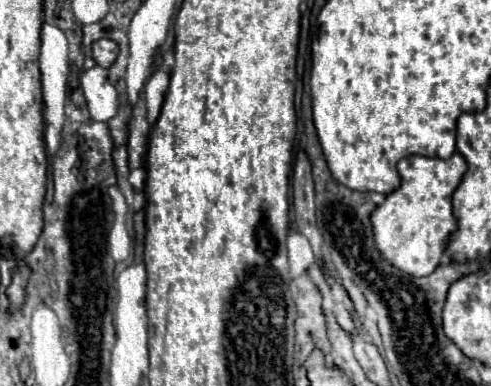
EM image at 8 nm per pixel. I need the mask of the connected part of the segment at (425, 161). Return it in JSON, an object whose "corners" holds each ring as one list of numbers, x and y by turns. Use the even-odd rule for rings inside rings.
{"corners":[[455,151,449,159,411,155,401,159,397,169,401,187,387,195,385,203,371,215,375,245,397,269,415,277,425,277,437,269,443,253,447,251,449,237,457,231,451,195,459,187,467,171,467,163,463,155]]}

